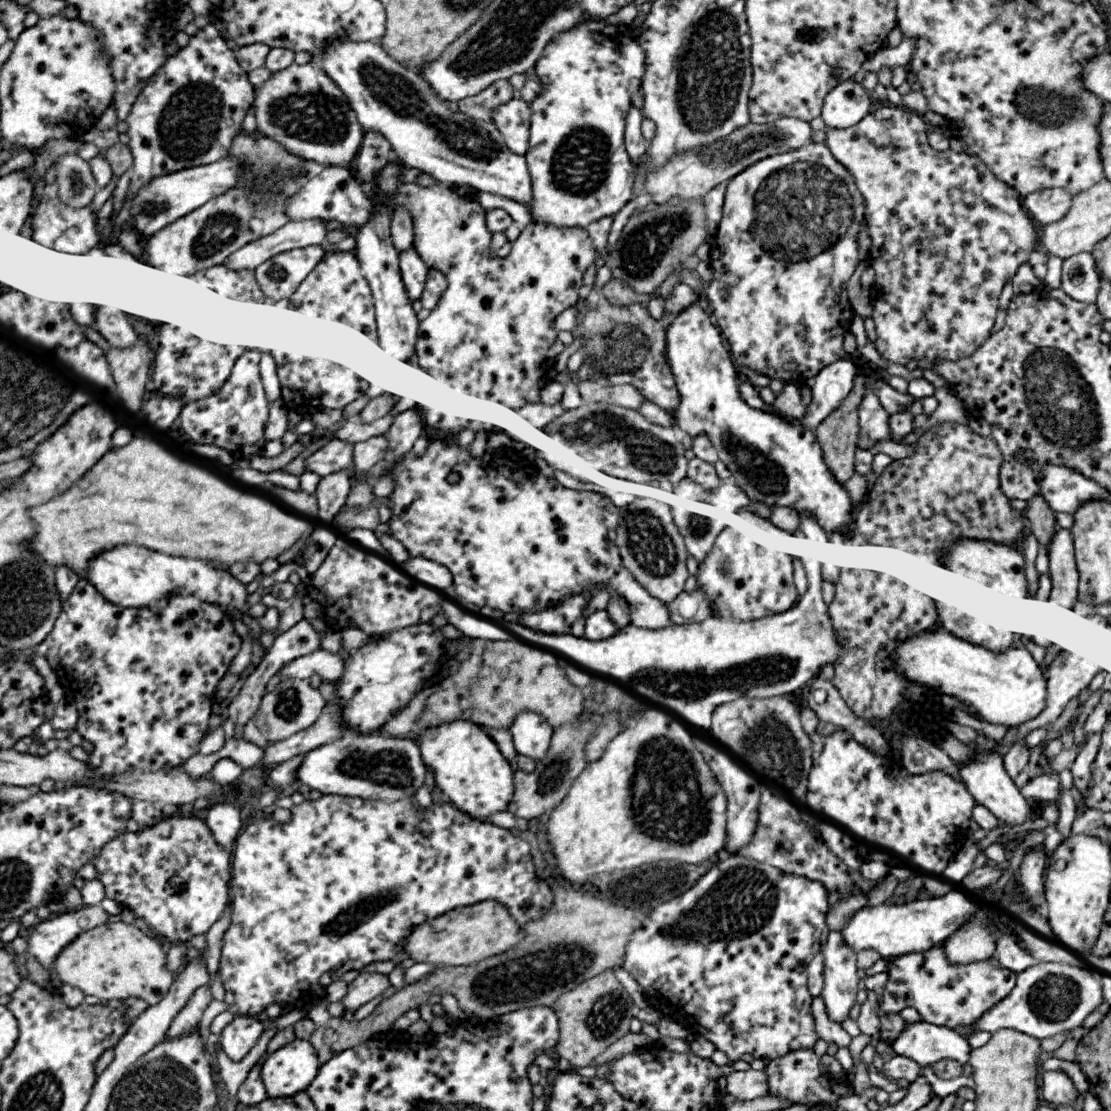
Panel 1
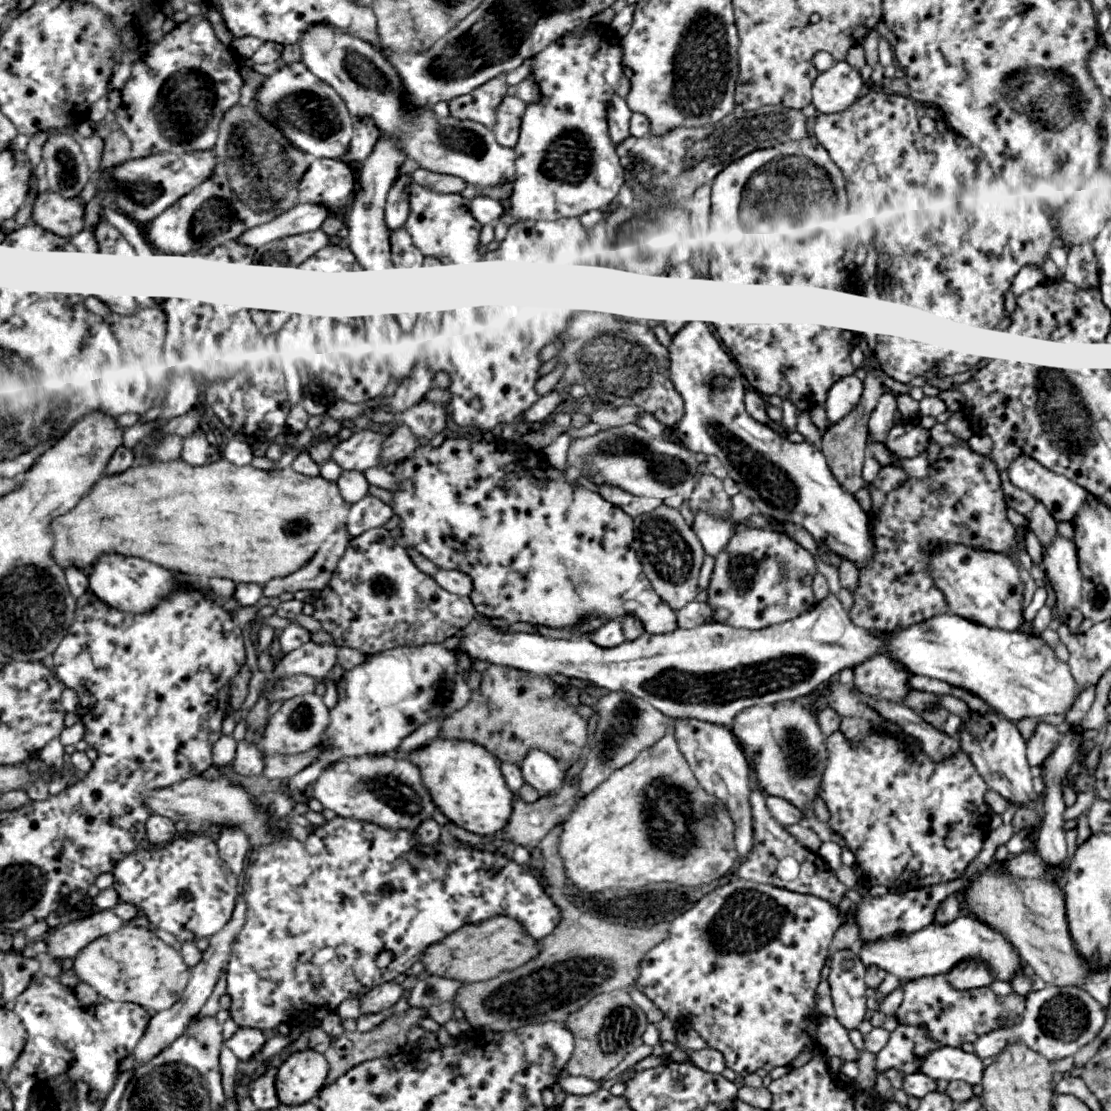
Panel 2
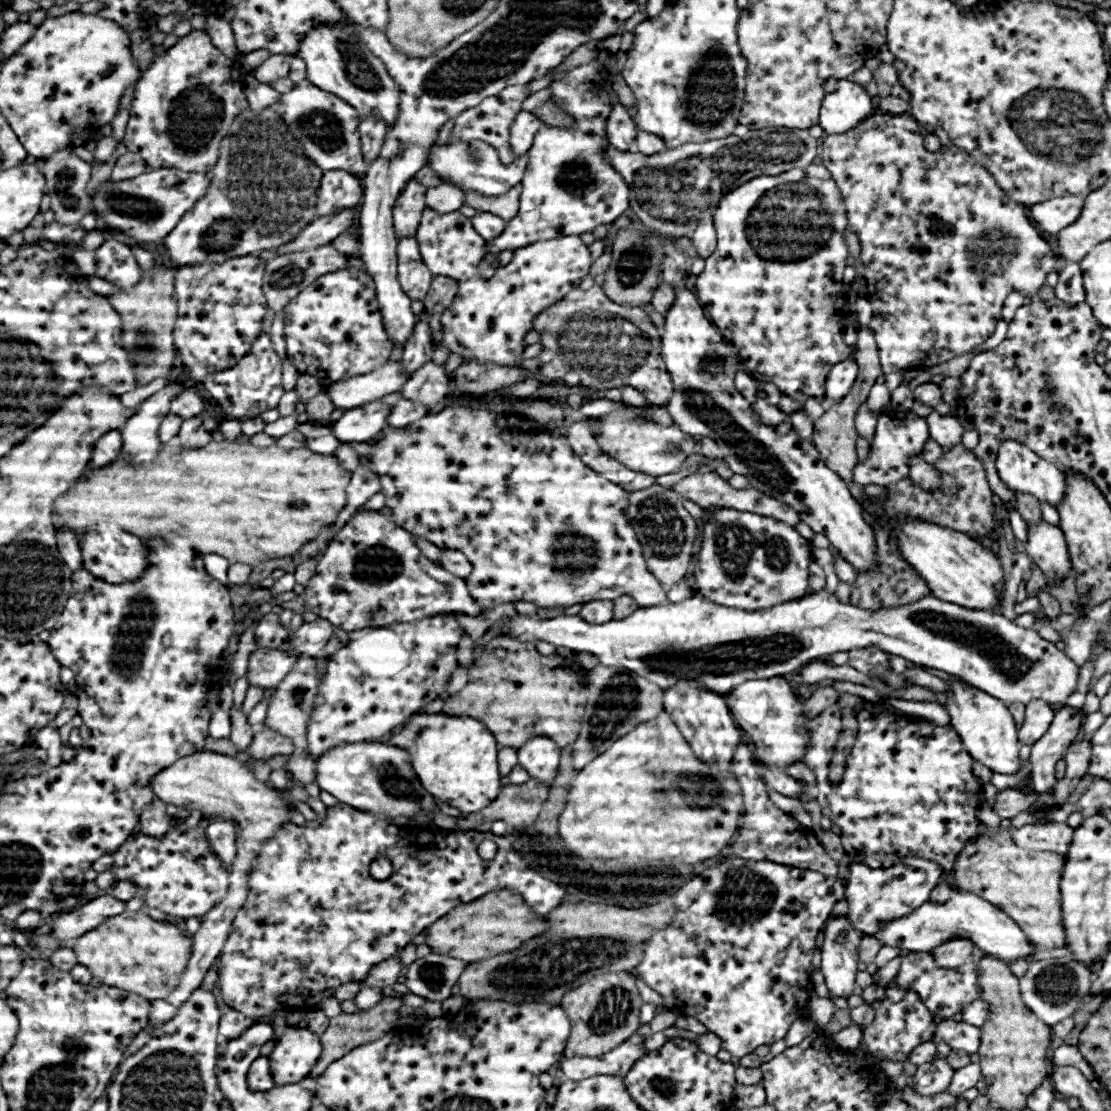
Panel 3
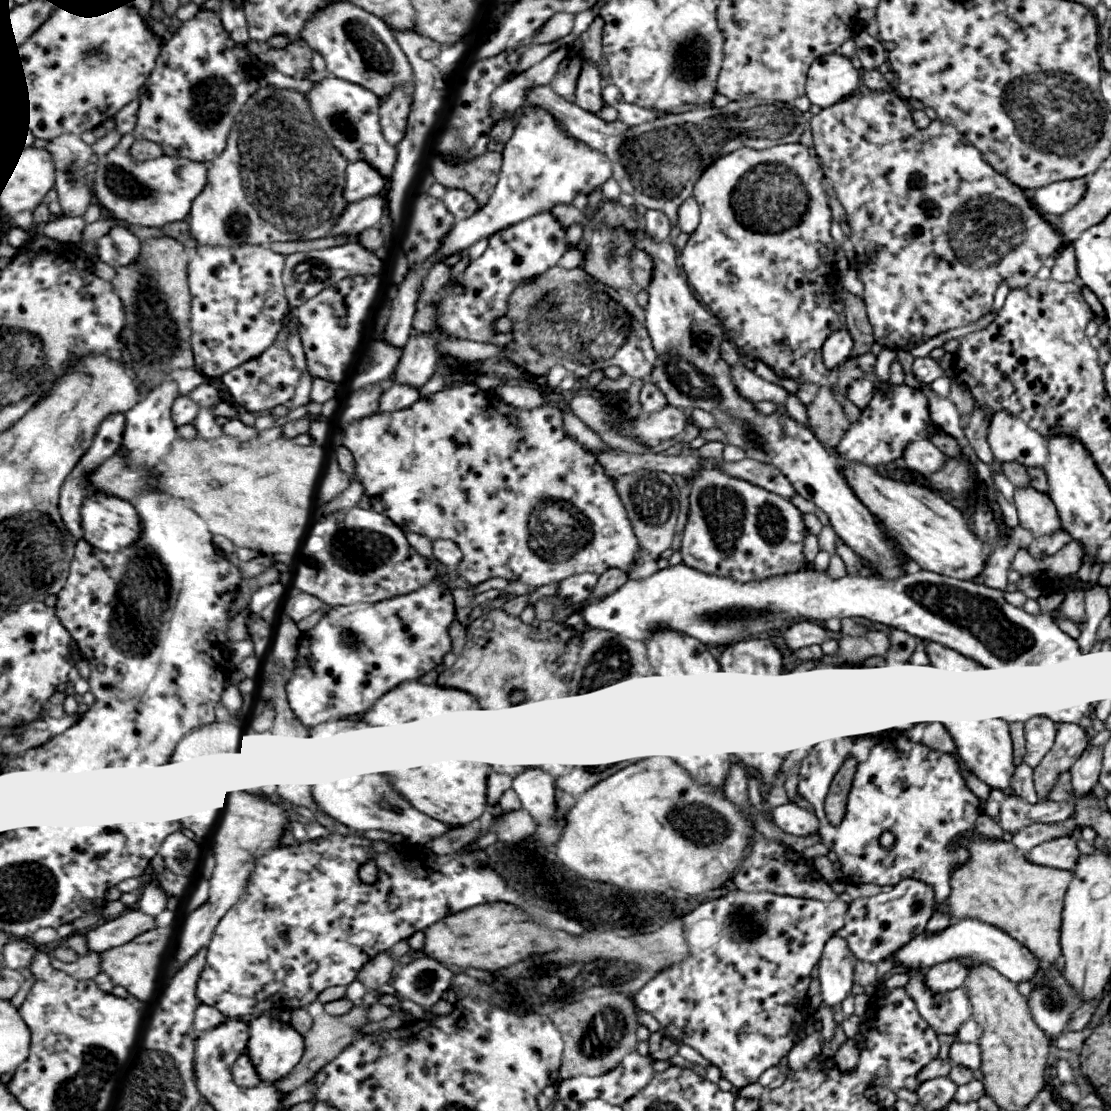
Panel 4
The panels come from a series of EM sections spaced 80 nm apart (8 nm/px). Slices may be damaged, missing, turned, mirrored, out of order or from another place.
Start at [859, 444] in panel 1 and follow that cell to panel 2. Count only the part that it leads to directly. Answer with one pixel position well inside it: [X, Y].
[880, 421]

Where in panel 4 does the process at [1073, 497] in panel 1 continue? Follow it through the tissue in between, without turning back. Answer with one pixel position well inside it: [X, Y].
[1011, 440]

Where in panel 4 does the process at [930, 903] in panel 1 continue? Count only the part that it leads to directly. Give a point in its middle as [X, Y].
[964, 939]

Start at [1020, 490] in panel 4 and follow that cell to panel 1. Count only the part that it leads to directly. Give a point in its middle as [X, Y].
[1063, 573]

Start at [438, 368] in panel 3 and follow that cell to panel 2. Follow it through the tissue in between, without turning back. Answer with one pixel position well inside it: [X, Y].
[425, 420]

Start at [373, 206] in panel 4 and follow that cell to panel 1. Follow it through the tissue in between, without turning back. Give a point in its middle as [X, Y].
[298, 235]

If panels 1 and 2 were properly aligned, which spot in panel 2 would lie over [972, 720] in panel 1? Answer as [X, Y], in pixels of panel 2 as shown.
[992, 709]

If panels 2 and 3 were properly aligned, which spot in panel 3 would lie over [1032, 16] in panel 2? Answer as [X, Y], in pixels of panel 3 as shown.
[1038, 42]

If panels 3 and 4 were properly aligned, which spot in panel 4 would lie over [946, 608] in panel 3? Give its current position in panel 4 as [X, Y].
[941, 582]

